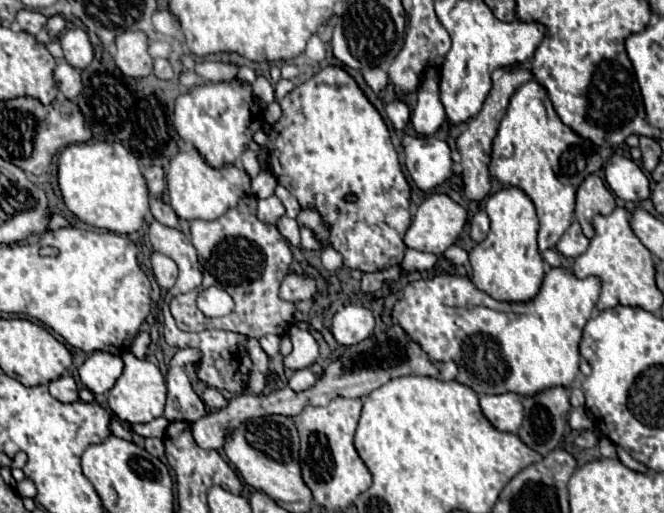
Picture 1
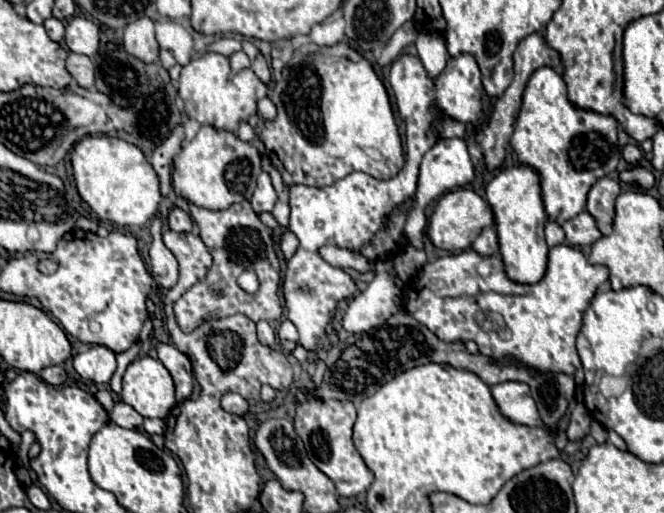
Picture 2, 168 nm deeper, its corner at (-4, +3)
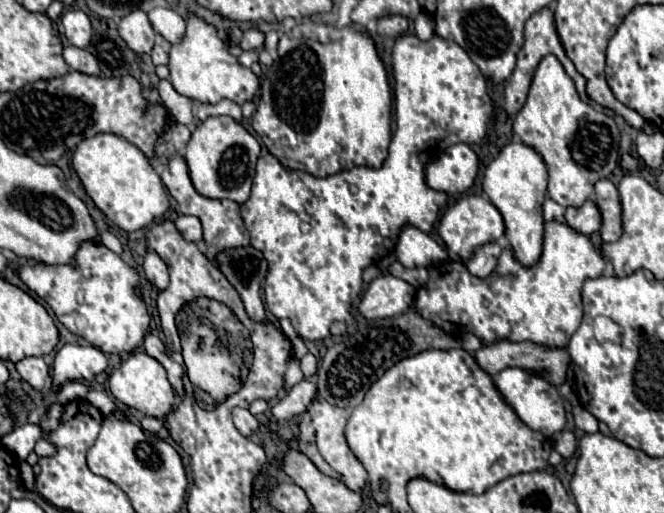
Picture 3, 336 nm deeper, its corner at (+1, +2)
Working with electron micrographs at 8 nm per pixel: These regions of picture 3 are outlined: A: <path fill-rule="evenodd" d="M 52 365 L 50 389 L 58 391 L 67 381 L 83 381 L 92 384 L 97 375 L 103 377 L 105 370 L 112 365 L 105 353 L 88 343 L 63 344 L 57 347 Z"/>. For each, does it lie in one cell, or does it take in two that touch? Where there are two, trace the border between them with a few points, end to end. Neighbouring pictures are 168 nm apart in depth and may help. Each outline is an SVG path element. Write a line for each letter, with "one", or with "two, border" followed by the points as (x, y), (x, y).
A: one

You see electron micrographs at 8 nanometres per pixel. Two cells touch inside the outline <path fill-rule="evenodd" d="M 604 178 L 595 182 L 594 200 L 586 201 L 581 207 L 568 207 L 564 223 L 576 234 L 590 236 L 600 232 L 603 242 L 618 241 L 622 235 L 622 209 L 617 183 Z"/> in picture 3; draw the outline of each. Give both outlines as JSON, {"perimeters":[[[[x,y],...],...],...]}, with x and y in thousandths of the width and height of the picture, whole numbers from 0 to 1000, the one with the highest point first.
{"perimeters":[[[[910,347],[896,355],[895,396],[905,415],[904,460],[908,472],[931,470],[937,458],[937,407],[929,357]]],[[[895,390],[883,392],[875,404],[852,405],[849,435],[867,456],[889,460],[898,450],[904,452],[905,415]]]]}

